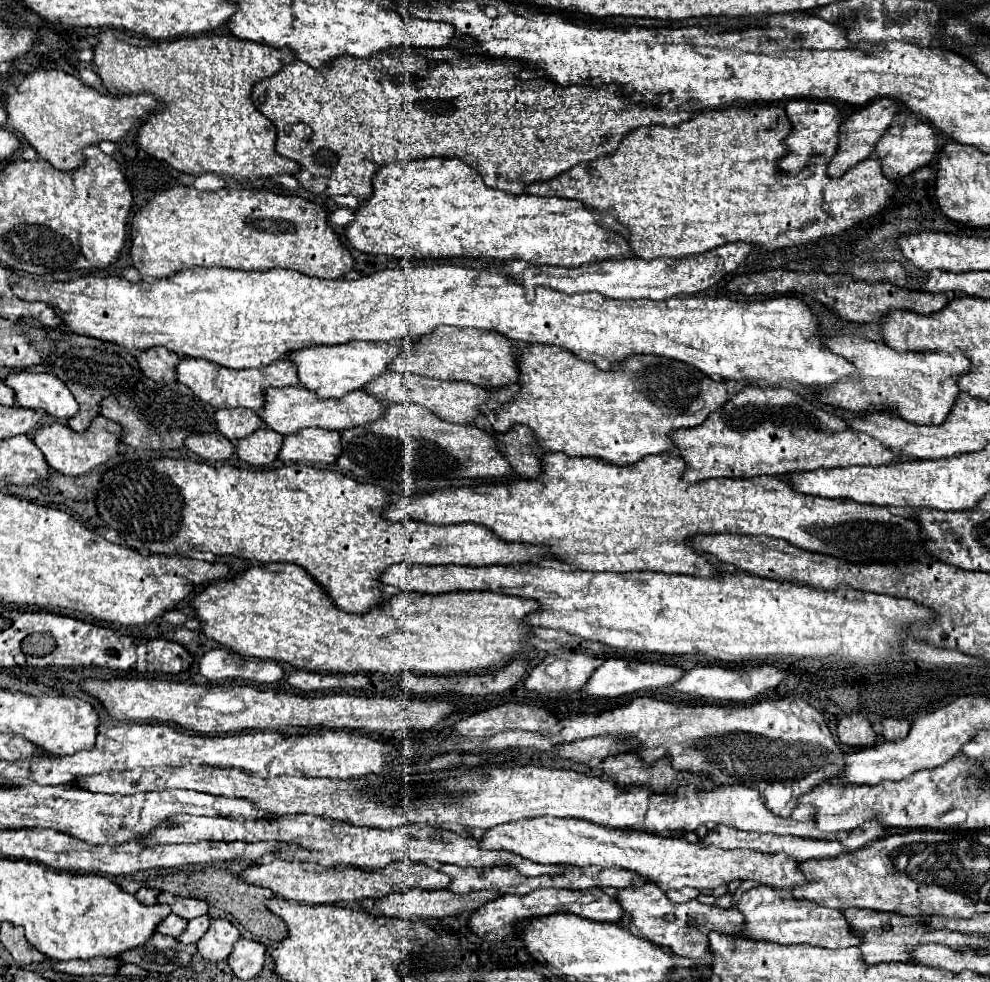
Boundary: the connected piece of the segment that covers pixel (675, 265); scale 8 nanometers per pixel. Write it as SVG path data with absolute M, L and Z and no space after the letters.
M727 243L721 247L715 247L707 253L701 255L693 255L687 259L651 259L651 261L643 261L639 257L625 257L625 259L609 259L609 261L601 261L601 263L593 263L593 265L581 265L575 269L565 269L565 267L527 267L525 273L519 275L511 275L515 279L519 279L529 291L533 291L537 285L545 285L563 293L583 293L583 291L597 291L601 295L607 297L615 297L615 299L653 299L653 301L661 301L661 299L669 299L675 297L679 293L699 293L705 291L709 287L713 287L717 281L721 281L727 273L735 271L743 259L749 255L751 245L749 243Z

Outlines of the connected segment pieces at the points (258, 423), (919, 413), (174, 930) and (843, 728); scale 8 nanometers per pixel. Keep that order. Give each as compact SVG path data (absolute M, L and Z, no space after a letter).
M241 407L221 409L215 413L215 419L217 419L219 431L233 443L239 439L245 439L247 435L253 435L257 429L265 425L257 411L241 409Z
M831 337L825 341L831 351L849 359L857 369L857 377L845 377L831 387L813 389L821 403L843 407L849 411L895 411L903 419L917 425L945 423L959 391L959 379L971 371L971 361L963 355L947 353L915 353L895 351L883 343L861 337Z
M171 913L167 919L163 919L161 923L159 923L159 927L157 927L157 931L159 933L163 933L163 935L173 935L173 937L179 937L185 929L187 929L187 919L179 919L179 915L175 915L175 913Z
M847 715L839 721L839 741L849 747L871 747L875 745L875 731L865 717Z

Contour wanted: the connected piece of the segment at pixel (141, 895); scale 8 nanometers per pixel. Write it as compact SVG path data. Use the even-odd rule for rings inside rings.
M141 887L141 889L135 893L135 897L137 897L137 901L141 901L141 903L145 903L145 905L155 905L155 903L157 903L157 895L159 895L159 893L161 893L159 889Z

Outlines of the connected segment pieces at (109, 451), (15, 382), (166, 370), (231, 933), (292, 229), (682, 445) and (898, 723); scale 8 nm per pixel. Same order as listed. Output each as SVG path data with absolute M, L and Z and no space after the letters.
M99 415L99 419L91 421L91 427L85 433L75 433L67 425L53 423L53 425L41 427L33 435L33 441L43 451L51 469L55 469L57 473L63 473L63 475L81 477L81 475L87 475L87 473L99 469L101 465L107 465L109 461L113 461L121 455L121 445L123 445L121 435L123 435L123 429L117 423Z
M19 371L11 373L5 383L15 391L15 401L19 407L43 409L61 419L71 419L79 413L77 399L57 375Z
M151 347L143 353L137 353L137 361L141 371L153 379L163 383L173 383L175 379L175 367L177 367L177 355L167 351L165 347Z
M213 919L207 935L197 943L197 949L207 961L225 961L231 955L231 947L241 939L239 929L227 919Z
M171 187L159 195L155 195L153 199L149 199L149 205L145 209L139 209L135 215L133 215L133 221L131 221L131 259L133 259L133 265L143 273L143 275L149 275L149 277L157 277L157 279L165 279L165 277L171 277L175 275L177 271L185 269L185 267L229 267L229 269L247 269L247 271L267 271L267 269L273 269L273 267L283 267L283 269L295 269L295 271L303 271L305 275L311 275L311 277L323 277L323 279L341 279L345 273L349 273L353 267L355 267L355 259L351 257L349 249L341 243L339 235L333 231L333 227L329 225L329 213L313 203L313 201L307 201L303 197L293 197L293 195L277 195L273 191L259 191L259 189L231 189L231 187L225 187L225 189L219 189L219 191L197 191L195 187Z
M745 387L721 411L711 413L707 421L691 429L679 429L671 437L687 463L683 479L689 483L719 477L787 477L795 471L887 465L899 459L899 451L851 429L845 419L785 387Z
M885 719L883 721L883 737L887 741L899 741L903 737L907 737L911 725L905 719Z

